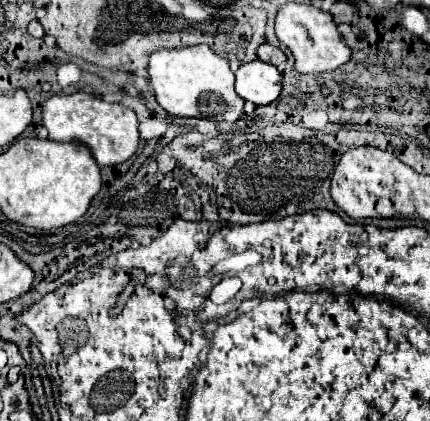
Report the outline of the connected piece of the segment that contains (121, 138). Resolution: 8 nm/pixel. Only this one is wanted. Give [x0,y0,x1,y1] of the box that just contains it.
[43,90,139,168]

